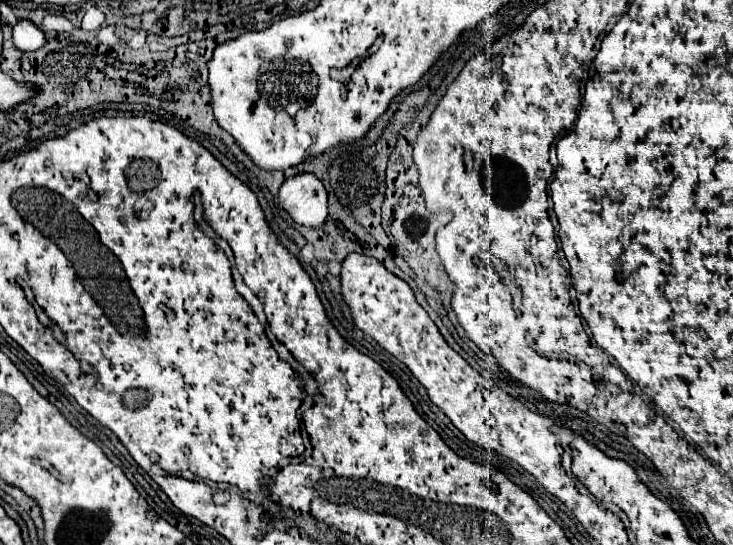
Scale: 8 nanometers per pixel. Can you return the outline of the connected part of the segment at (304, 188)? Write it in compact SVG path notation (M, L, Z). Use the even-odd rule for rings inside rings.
M311 173L287 179L279 191L279 203L293 221L307 227L321 227L327 219L327 191Z

